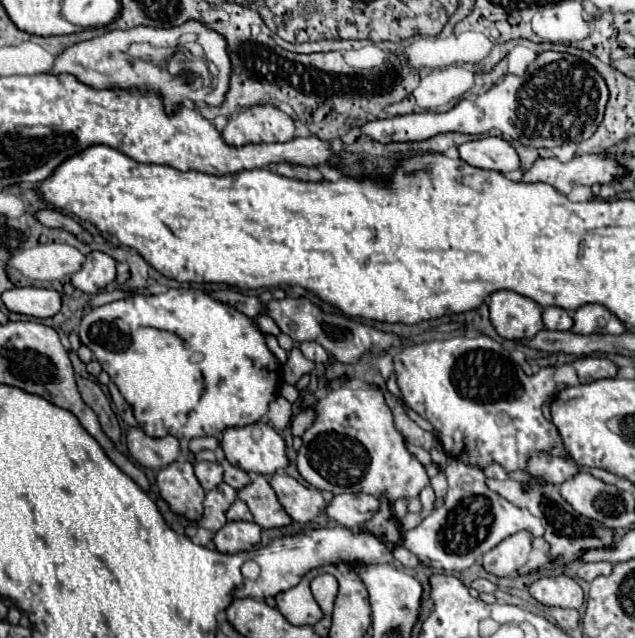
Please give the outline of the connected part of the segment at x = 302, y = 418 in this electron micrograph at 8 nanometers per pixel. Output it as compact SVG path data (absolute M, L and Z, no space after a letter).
M315 405L305 407L303 411L299 411L297 417L291 421L291 433L293 433L295 437L301 437L301 435L311 427L315 415L317 415L317 413L315 413Z

